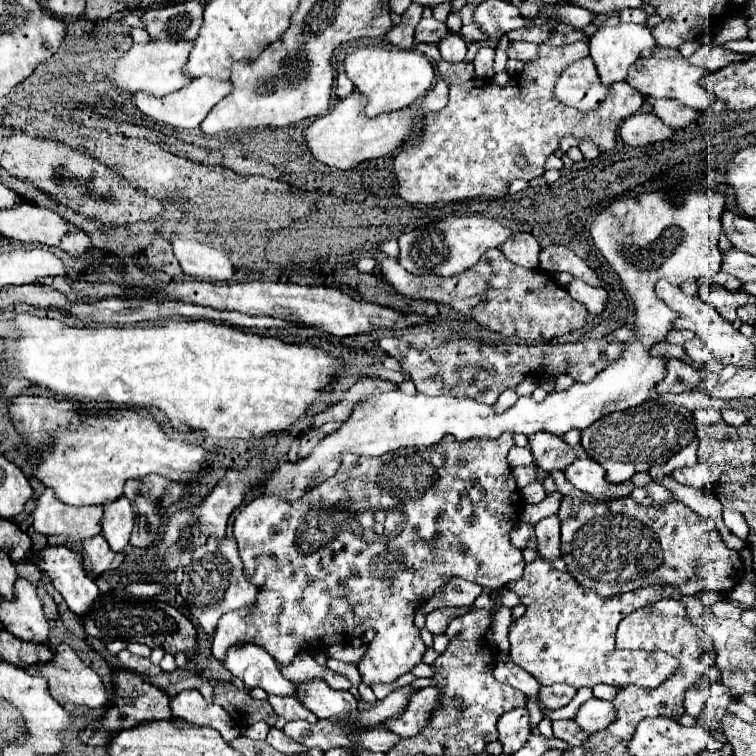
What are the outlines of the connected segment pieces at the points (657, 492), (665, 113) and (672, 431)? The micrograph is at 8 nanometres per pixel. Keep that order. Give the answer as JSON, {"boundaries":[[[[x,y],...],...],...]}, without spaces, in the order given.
{"boundaries":[[[[656,482],[646,485],[644,488],[648,490],[652,498],[658,503],[670,501],[673,499],[671,492]]],[[[661,99],[653,103],[653,113],[657,117],[661,117],[661,121],[673,129],[681,129],[685,125],[689,125],[691,121],[697,119],[697,111],[681,105],[679,101],[671,101],[671,99]]],[[[647,401],[629,411],[601,417],[601,421],[595,421],[583,431],[581,445],[591,459],[605,467],[609,481],[623,483],[639,471],[649,471],[655,465],[667,463],[669,457],[687,447],[695,437],[697,425],[689,409],[673,403]]]]}

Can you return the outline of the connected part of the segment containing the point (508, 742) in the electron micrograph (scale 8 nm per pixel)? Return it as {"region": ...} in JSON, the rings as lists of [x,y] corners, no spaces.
{"region":[[[525,707],[503,713],[497,721],[497,741],[503,745],[505,755],[519,751],[529,737],[529,711]]]}

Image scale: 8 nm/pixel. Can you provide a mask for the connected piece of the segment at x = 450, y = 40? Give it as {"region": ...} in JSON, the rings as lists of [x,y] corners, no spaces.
{"region":[[[449,33],[445,39],[441,39],[437,43],[439,51],[441,51],[441,57],[445,61],[451,61],[451,63],[457,63],[457,61],[463,61],[465,59],[465,53],[467,53],[467,47],[465,47],[465,39],[457,33]]]}

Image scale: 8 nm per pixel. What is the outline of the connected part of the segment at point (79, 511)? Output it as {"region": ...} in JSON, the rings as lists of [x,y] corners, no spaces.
{"region":[[[45,489],[35,501],[31,517],[37,533],[65,535],[83,541],[101,533],[103,507],[65,507],[65,503],[55,497],[53,489]]]}

